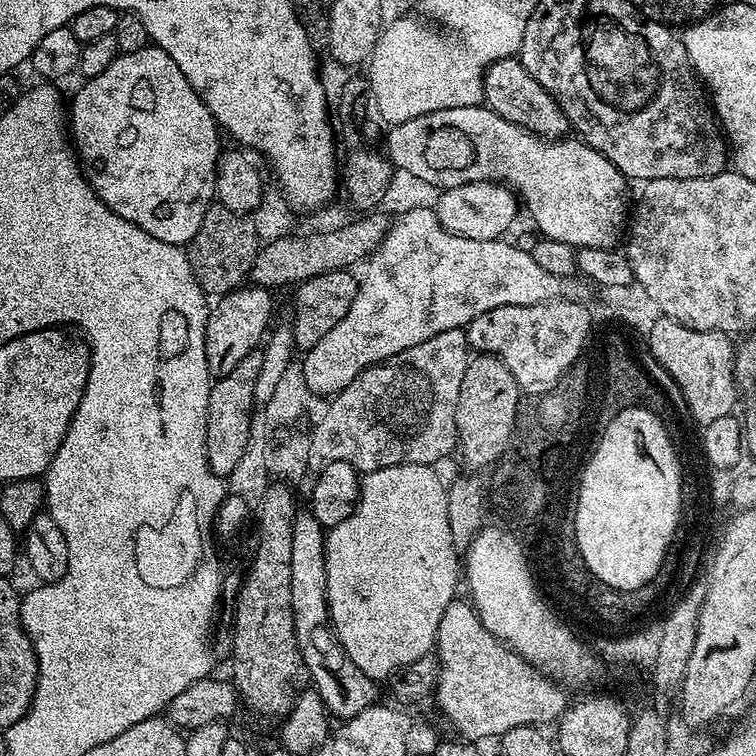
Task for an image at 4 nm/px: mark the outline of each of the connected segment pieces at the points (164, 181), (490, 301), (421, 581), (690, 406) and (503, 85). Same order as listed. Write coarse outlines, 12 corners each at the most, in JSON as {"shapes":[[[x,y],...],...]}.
{"shapes":[[[155,46],[70,100],[98,198],[187,246],[204,201],[204,111]],[[397,215],[303,353],[331,398],[498,306],[563,297],[527,247]],[[430,464],[367,473],[324,542],[328,619],[384,682],[462,560]],[[657,315],[646,352],[700,426],[733,415],[734,340]],[[519,59],[485,68],[483,103],[545,140],[569,135],[562,106]]]}

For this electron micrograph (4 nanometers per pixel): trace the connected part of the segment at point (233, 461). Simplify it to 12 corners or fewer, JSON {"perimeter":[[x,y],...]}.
{"perimeter":[[253,350],[212,384],[206,458],[226,478],[246,450],[254,382]]}

